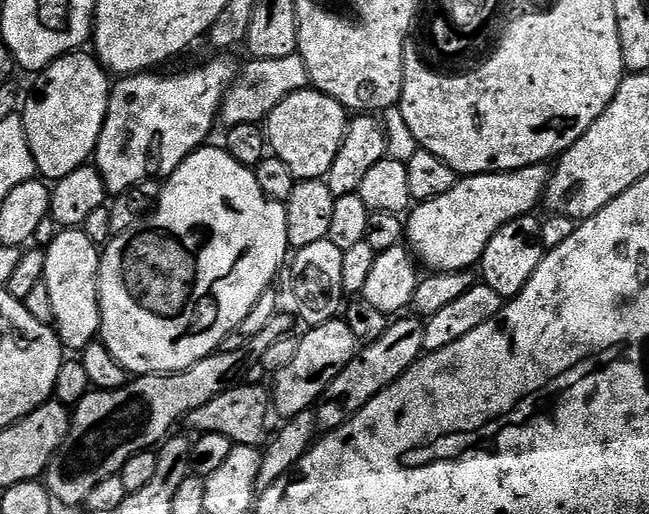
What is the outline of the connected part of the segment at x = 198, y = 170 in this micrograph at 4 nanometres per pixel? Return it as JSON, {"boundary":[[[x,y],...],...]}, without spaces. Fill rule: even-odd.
{"boundary":[[[205,146],[197,148],[174,170],[162,184],[164,189],[158,192],[154,200],[154,207],[149,215],[145,216],[139,224],[127,228],[125,232],[113,235],[103,249],[100,258],[100,334],[99,339],[114,354],[114,358],[130,374],[136,376],[155,376],[157,374],[171,374],[185,372],[194,362],[212,355],[219,349],[222,338],[230,334],[254,310],[254,302],[262,298],[262,294],[273,287],[272,279],[281,275],[282,265],[289,255],[288,235],[286,234],[286,214],[283,203],[271,200],[262,194],[262,186],[258,186],[255,171],[230,158],[230,154],[222,146]]]}

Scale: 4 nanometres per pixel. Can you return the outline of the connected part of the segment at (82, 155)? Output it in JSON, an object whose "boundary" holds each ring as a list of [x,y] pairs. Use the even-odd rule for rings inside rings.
{"boundary":[[[84,50],[70,52],[49,64],[35,77],[36,85],[33,86],[28,101],[25,104],[23,101],[22,104],[24,133],[28,139],[30,154],[36,163],[37,173],[48,182],[66,178],[66,174],[74,174],[74,170],[85,167],[93,159],[102,126],[106,122],[110,76],[95,55],[88,53],[87,56],[86,53]]]}

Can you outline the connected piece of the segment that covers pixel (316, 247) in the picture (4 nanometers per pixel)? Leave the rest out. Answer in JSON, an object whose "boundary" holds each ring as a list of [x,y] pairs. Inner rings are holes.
{"boundary":[[[327,239],[313,242],[311,246],[302,246],[295,249],[294,255],[291,257],[291,260],[293,259],[292,265],[290,265],[290,260],[286,268],[286,276],[288,272],[288,288],[292,291],[292,309],[290,309],[290,312],[299,323],[300,320],[304,323],[303,327],[305,329],[317,328],[318,325],[325,324],[328,320],[337,319],[339,312],[336,311],[340,308],[340,299],[345,299],[346,296],[344,287],[342,286],[343,257],[344,252],[338,250],[338,246],[334,246]]]}

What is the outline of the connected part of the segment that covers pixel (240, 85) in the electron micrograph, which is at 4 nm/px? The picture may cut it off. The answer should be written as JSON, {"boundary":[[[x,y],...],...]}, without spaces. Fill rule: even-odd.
{"boundary":[[[287,56],[286,58],[266,58],[265,60],[249,59],[245,68],[237,71],[236,77],[232,79],[232,85],[228,87],[228,93],[220,103],[219,123],[225,129],[243,124],[263,125],[268,115],[290,94],[303,92],[309,87],[308,71],[300,56]]]}

